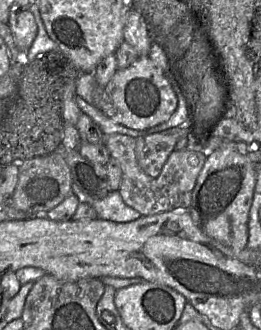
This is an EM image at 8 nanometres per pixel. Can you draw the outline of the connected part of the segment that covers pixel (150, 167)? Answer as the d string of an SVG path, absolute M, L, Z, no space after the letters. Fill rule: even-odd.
M188 124L135 139L135 154L139 167L149 176L157 177L181 137L189 135Z

